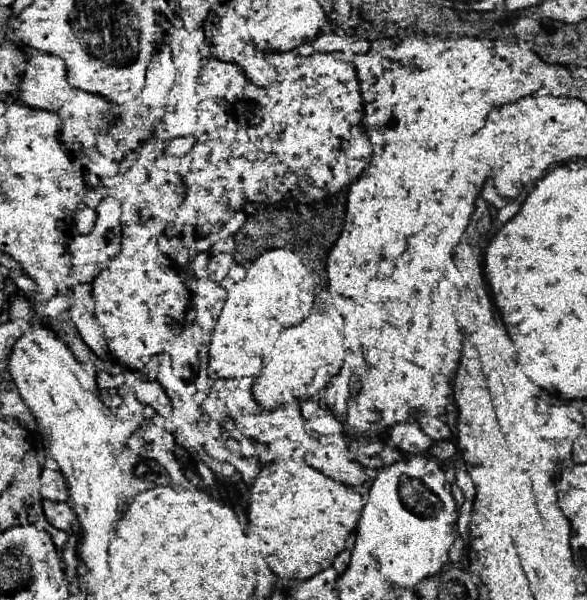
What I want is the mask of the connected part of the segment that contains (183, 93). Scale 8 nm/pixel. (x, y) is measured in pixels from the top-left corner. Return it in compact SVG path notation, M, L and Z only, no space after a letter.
M173 29L169 35L169 45L171 45L171 53L173 53L173 61L175 61L175 77L173 77L173 87L167 93L167 103L165 103L165 111L163 111L163 119L155 131L153 141L161 139L173 139L173 137L183 137L183 135L191 135L191 113L195 111L195 87L197 87L197 73L201 67L201 53L195 45L193 35L187 29Z

